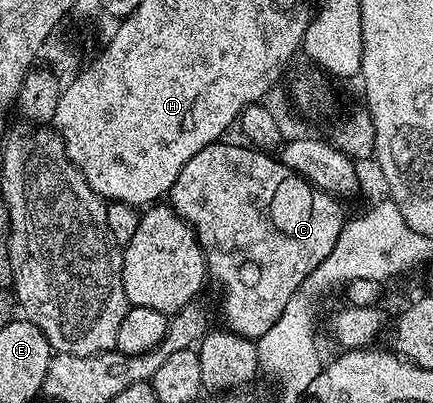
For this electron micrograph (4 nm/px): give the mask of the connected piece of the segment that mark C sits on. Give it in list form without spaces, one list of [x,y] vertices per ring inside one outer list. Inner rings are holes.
[[[215,143],[204,147],[204,151],[196,151],[196,155],[192,155],[188,163],[184,163],[184,171],[176,175],[176,183],[169,191],[168,204],[171,209],[176,210],[183,221],[194,228],[194,234],[198,236],[198,242],[206,256],[206,272],[209,280],[215,281],[222,288],[222,317],[226,320],[223,321],[225,328],[231,329],[233,333],[238,333],[244,338],[257,339],[264,335],[264,331],[268,331],[268,327],[272,327],[272,323],[276,323],[276,319],[280,319],[280,315],[284,315],[284,307],[288,307],[288,299],[296,295],[300,283],[304,283],[304,279],[308,279],[308,275],[312,275],[312,271],[316,271],[316,267],[320,267],[324,259],[328,259],[332,247],[336,247],[336,239],[340,231],[347,223],[348,213],[342,210],[343,202],[333,193],[317,189],[306,178],[290,172],[289,167],[277,156],[257,147],[247,147],[245,144],[242,144],[243,146],[222,144]]]

